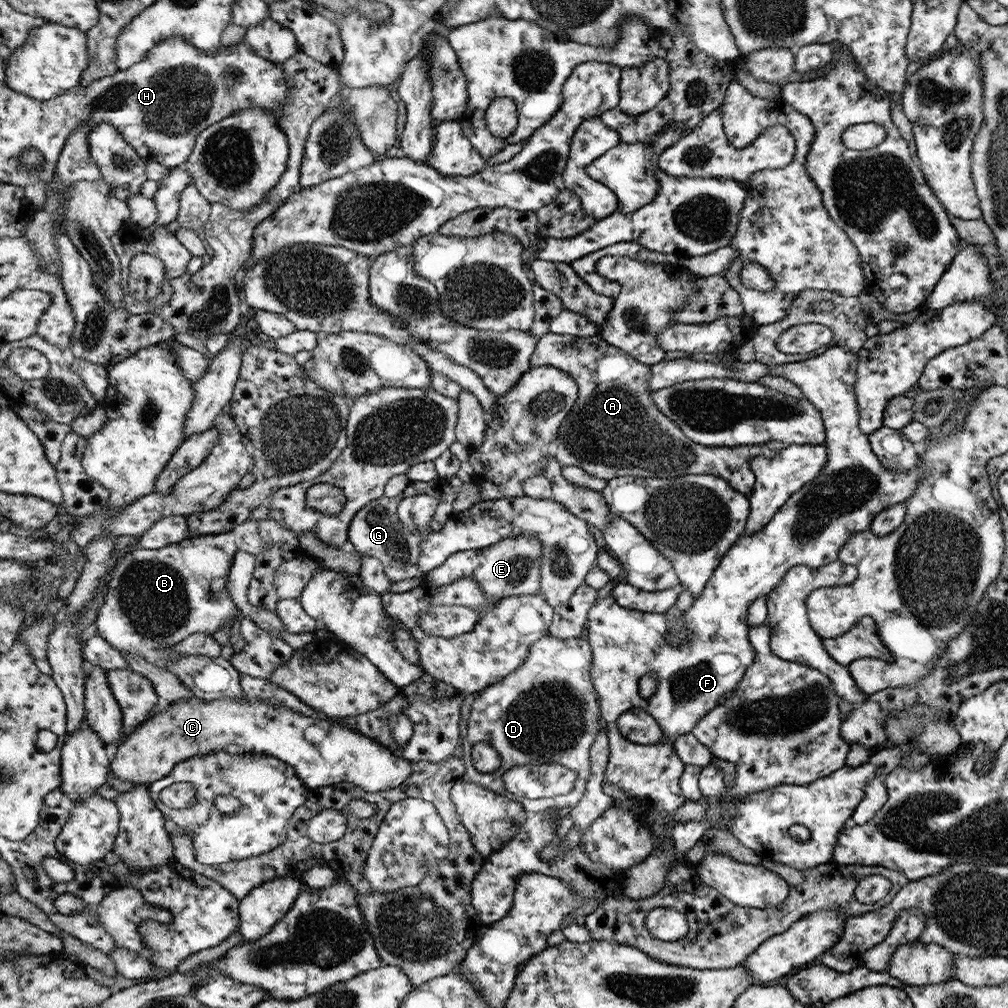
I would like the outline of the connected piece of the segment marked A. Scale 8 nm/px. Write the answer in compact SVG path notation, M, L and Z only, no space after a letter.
M546 333L537 342L536 352L532 356L532 367L552 366L572 375L579 387L579 397L570 414L565 418L557 440L553 445L553 454L562 466L579 466L587 474L606 480L619 476L648 478L674 478L684 474L710 474L726 479L742 494L749 494L756 485L757 476L754 475L749 460L752 457L763 456L774 458L775 450L766 445L740 446L702 446L686 435L681 427L668 418L653 401L653 391L649 387L649 374L652 366L640 364L626 351L620 350L613 344L606 342L600 334L589 337L578 335L561 335Z

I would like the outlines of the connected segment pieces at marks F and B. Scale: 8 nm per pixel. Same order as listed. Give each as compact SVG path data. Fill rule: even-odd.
M840 345L831 346L822 354L818 356L808 358L800 362L790 362L788 364L776 364L769 365L770 375L777 377L787 378L790 382L794 383L803 394L803 397L806 400L809 400L819 411L821 411L821 417L824 419L825 423L825 434L826 441L824 446L827 448L827 454L829 460L825 469L822 470L822 473L817 476L817 478L810 482L809 485L805 485L801 490L798 490L798 493L794 493L793 497L783 505L782 514L778 514L778 518L774 518L774 522L770 522L770 526L765 526L762 529L761 533L750 534L750 536L740 536L738 542L730 549L724 557L721 558L720 564L717 566L717 570L714 572L711 580L708 584L705 585L704 592L700 593L700 596L696 598L694 604L687 612L682 612L682 619L680 619L679 629L682 627L685 628L684 632L688 631L689 636L687 640L681 640L677 646L671 646L667 642L665 636L669 632L671 626L668 623L668 619L664 614L654 614L646 613L645 611L636 611L630 610L630 608L622 607L621 604L618 604L614 597L607 597L606 599L600 600L600 602L594 604L590 611L588 612L588 625L585 628L586 637L589 645L592 647L593 651L593 664L592 664L592 679L594 686L597 689L599 696L599 702L601 705L601 718L605 721L605 729L607 730L607 735L609 738L609 760L607 762L607 769L605 770L605 780L615 784L616 786L621 787L624 792L634 796L637 800L640 800L642 803L648 803L652 807L652 810L655 810L654 813L666 812L673 813L675 810L684 805L687 799L685 798L685 793L681 789L681 776L685 770L685 763L681 761L681 756L678 756L677 748L673 746L673 742L676 737L681 737L682 735L692 732L697 726L697 722L701 720L702 717L705 717L715 706L721 704L722 699L729 696L738 685L741 684L741 680L745 676L746 669L753 664L756 658L756 649L752 645L752 641L749 638L749 610L754 601L758 597L768 597L771 590L774 590L774 587L782 580L782 577L786 574L788 569L797 564L807 564L810 568L818 568L819 566L824 566L824 564L830 564L837 559L841 553L842 546L846 546L849 543L850 538L854 538L854 534L862 534L869 529L869 526L872 524L875 517L877 517L884 510L890 509L892 506L897 505L900 502L906 502L908 498L912 497L914 491L917 490L920 481L924 481L924 476L926 476L927 464L924 461L918 461L917 465L914 467L914 470L910 472L894 472L886 467L884 463L877 457L877 454L874 454L874 451L869 441L869 437L865 432L862 432L862 429L859 427L859 412L857 405L857 396L855 395L855 384L857 379L857 366L859 365L859 358L856 353L841 347ZM654 673L657 674L658 686L656 692L645 698L644 695L640 693L640 682L642 678L648 676L648 674ZM630 708L644 708L650 716L654 717L654 720L658 722L659 727L661 728L663 734L668 736L669 740L666 744L661 745L640 745L629 741L626 737L623 737L616 727L616 720L621 714L624 714Z
M249 517L231 532L192 536L180 544L160 550L138 548L129 552L117 561L113 579L109 582L106 606L100 612L95 630L104 635L119 651L131 652L142 658L147 658L151 650L172 648L173 644L184 641L195 632L213 635L237 613L236 604L227 589L228 573L236 552L242 550L256 556L269 549L271 548L268 544L264 544L264 540L260 538L257 521Z

